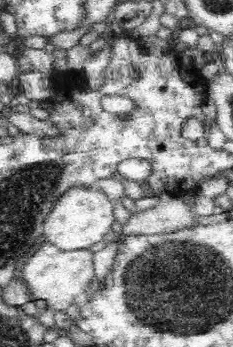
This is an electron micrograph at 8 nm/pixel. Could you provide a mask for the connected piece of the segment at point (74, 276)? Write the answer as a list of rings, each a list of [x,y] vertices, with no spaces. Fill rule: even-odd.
[[[44,242],[35,253],[28,258],[17,276],[26,286],[29,301],[46,301],[47,307],[54,311],[66,311],[74,304],[74,298],[85,293],[90,281],[94,278],[92,255],[89,249],[76,251],[60,251],[51,243]]]

